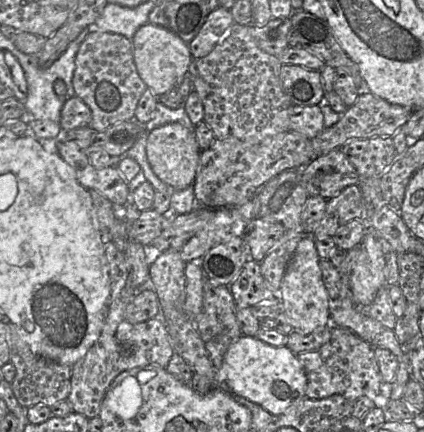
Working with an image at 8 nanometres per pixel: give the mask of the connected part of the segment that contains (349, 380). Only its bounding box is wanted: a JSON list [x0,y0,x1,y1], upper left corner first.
[296,326,387,408]

